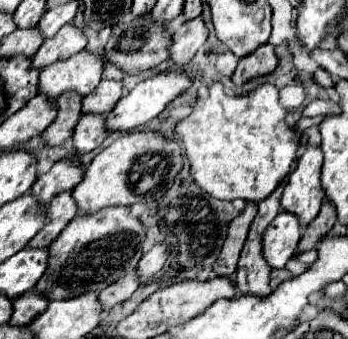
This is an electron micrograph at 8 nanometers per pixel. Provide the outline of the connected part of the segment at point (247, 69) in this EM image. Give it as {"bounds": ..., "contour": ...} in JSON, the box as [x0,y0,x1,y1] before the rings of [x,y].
{"bounds":[233,44,277,84],"contour":[[[261,44],[255,52],[241,56],[237,62],[237,68],[233,72],[233,82],[243,84],[245,80],[259,76],[259,74],[269,74],[277,66],[277,56],[273,44]]]}

